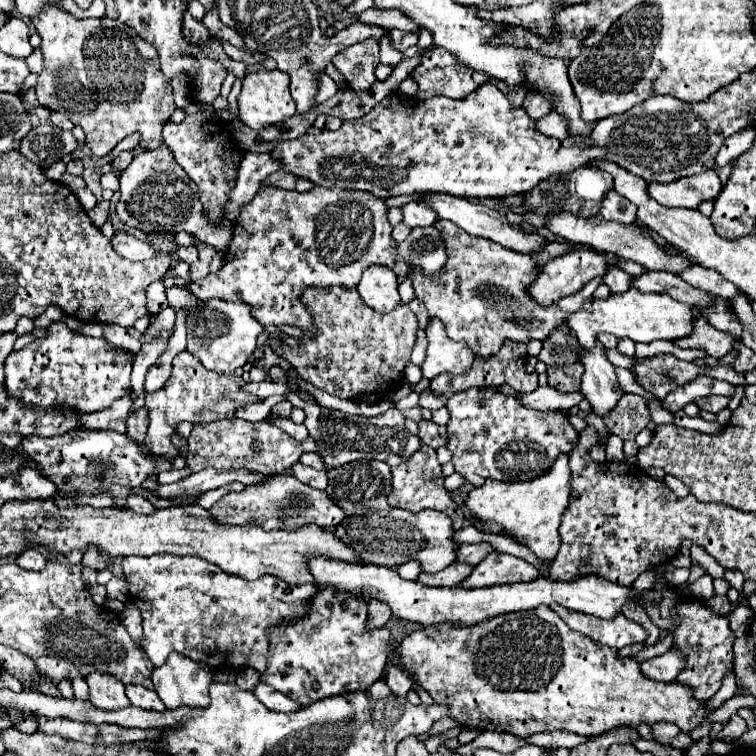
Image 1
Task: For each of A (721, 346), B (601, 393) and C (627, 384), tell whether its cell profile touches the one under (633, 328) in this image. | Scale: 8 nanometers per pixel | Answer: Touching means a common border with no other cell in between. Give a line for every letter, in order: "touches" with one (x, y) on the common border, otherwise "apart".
A: touches (690, 334)
B: touches (591, 347)
C: apart

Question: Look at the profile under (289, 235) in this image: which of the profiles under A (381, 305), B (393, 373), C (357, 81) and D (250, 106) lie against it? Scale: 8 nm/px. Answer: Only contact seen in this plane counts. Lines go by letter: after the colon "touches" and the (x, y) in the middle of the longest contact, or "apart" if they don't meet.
A: touches (376, 264)
B: touches (319, 289)
C: apart
D: apart

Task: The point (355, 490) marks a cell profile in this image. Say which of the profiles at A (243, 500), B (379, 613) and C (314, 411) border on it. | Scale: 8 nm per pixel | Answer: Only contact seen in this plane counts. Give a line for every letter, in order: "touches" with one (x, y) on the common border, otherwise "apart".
A: touches (334, 502)
B: apart
C: touches (357, 460)

